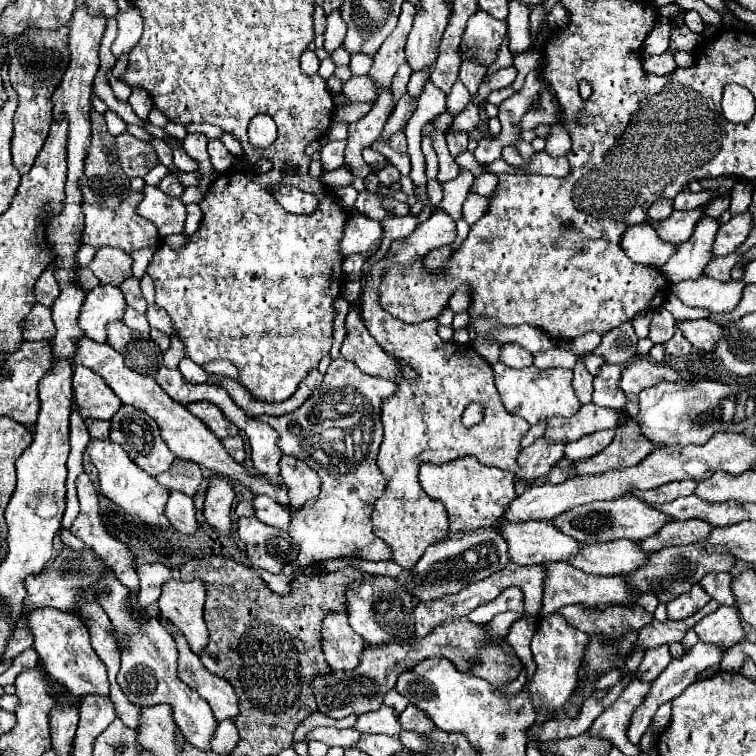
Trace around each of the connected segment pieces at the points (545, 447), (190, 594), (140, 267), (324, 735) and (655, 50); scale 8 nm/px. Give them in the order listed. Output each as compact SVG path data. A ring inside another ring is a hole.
M542 439L536 441L534 445L520 451L518 457L520 473L516 475L516 481L532 485L538 477L544 477L562 457L564 457L564 443L548 443Z
M170 579L164 583L162 595L158 599L160 613L178 627L196 655L200 655L208 645L208 631L202 615L204 593L202 581L184 583Z
M146 247L146 249L140 249L140 251L136 251L136 253L130 253L130 257L134 259L134 265L132 265L134 277L136 277L138 281L144 277L146 267L148 267L148 263L150 263L150 259L152 259L152 253L154 253L152 247Z
M316 727L306 735L306 741L322 741L328 747L348 749L360 739L356 729L332 729L332 727Z
M660 17L652 33L644 41L644 53L662 55L668 49L668 37L670 37L670 21L666 17Z

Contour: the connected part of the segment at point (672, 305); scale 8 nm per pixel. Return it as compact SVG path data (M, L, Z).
M672 293L669 296L663 306L672 313L676 320L708 319L711 314L711 312L707 309L697 307L691 308L684 305Z

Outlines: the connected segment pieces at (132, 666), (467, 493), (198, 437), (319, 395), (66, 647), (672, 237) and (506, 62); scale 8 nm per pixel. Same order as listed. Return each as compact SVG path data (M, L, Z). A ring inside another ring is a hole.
M104 575L102 579L98 579L98 585L102 589L108 587L108 593L102 593L102 597L100 597L100 605L106 611L106 615L110 617L118 637L128 643L128 647L122 649L122 667L120 667L120 673L118 673L118 679L116 679L122 693L128 697L130 703L134 703L138 707L158 705L158 703L170 705L174 721L184 731L184 737L194 747L198 747L202 751L210 751L212 749L210 739L212 739L212 735L218 727L218 721L212 715L210 705L196 691L192 691L188 685L184 685L178 679L178 671L176 671L178 649L176 649L172 635L160 625L160 621L156 617L142 623L142 621L136 621L136 617L132 617L126 611L128 589L116 577Z
M462 457L442 465L422 463L420 483L432 499L444 503L450 519L450 531L462 531L462 533L496 525L502 519L506 507L518 497L514 491L512 473L490 465L482 465L476 461L476 457Z
M88 337L80 339L80 345L78 345L78 353L72 357L72 365L86 365L90 367L92 371L96 371L104 381L106 385L120 397L122 403L128 403L128 405L134 405L136 409L140 411L146 411L160 427L160 433L162 433L162 439L166 441L168 449L176 455L176 457L184 457L188 461L194 461L198 463L200 467L206 467L214 473L220 473L228 479L234 479L238 481L240 485L244 485L246 489L250 489L254 495L268 495L272 499L276 499L276 503L284 505L284 507L290 507L290 501L288 501L288 487L284 483L270 483L266 477L262 475L250 475L240 463L236 463L232 459L232 455L222 447L220 439L208 431L208 427L198 419L194 417L184 405L180 405L178 401L174 401L158 383L154 377L144 377L144 375L138 375L134 373L132 369L128 369L124 365L124 357L114 351L108 343L96 343Z
M340 355L330 363L320 389L296 411L280 417L254 417L278 431L278 447L282 453L304 459L322 479L322 489L314 503L308 501L300 513L292 515L288 533L300 545L296 567L350 555L360 555L366 561L388 561L392 557L390 547L372 533L370 513L386 489L384 475L376 465L378 447L382 443L380 405L386 397L394 395L396 389L398 385L394 381L366 375ZM326 429L338 429L344 433L344 439L328 443Z
M36 609L28 615L28 627L34 633L34 649L38 653L40 665L60 681L72 695L110 695L110 681L106 665L100 661L96 651L90 645L90 635L86 625L78 621L72 613L62 613L58 609Z
M704 207L700 209L692 209L692 211L674 211L670 217L666 217L664 221L652 221L648 217L648 225L654 227L656 235L664 241L664 243L672 243L672 245L680 245L684 241L688 241L688 237L694 231L696 221L704 215Z
M506 35L506 39L504 39L504 43L500 45L500 51L498 51L498 59L496 59L496 63L492 65L492 67L488 67L488 75L490 73L494 73L494 71L498 71L500 67L510 67L512 65L512 53L510 53L510 49L508 49L508 35Z

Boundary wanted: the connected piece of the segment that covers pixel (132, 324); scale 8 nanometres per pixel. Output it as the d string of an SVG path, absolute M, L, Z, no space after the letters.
M126 309L126 313L124 313L124 319L122 319L130 329L136 329L136 331L142 331L142 333L148 333L150 331L150 325L148 325L148 319L146 319L146 315L140 315L140 313L136 313L134 309Z

